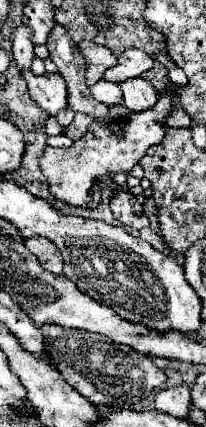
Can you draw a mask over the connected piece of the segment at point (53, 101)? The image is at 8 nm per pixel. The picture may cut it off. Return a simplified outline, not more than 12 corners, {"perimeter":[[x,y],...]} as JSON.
{"perimeter":[[55,74],[23,78],[31,98],[49,114],[67,108],[65,80]]}

